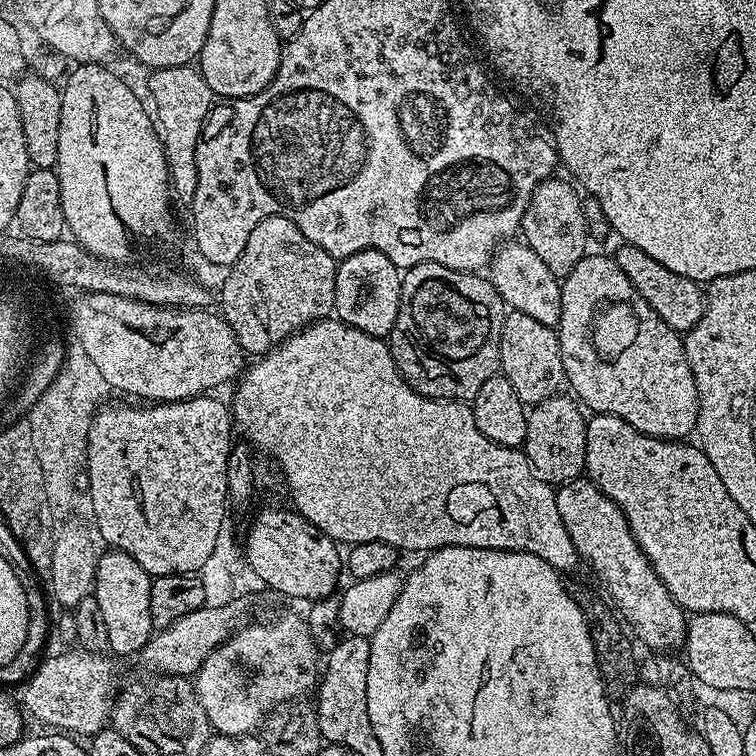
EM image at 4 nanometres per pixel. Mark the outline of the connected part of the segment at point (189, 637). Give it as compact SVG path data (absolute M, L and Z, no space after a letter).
M205 606L186 614L186 618L178 618L178 622L157 631L148 639L138 654L138 660L153 668L151 671L156 674L195 677L204 665L204 657L232 637L233 632L228 629L230 612L231 607L228 606Z

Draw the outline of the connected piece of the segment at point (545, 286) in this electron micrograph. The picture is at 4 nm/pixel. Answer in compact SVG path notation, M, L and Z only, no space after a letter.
M505 242L492 254L490 279L509 309L530 314L538 318L546 327L555 329L560 322L560 285L561 281L523 242Z

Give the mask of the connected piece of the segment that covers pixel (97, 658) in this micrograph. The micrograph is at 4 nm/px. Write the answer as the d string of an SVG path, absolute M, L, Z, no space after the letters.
M75 650L76 652L60 652L57 656L45 655L41 659L40 663L36 665L36 671L28 677L26 683L23 685L24 688L24 700L22 699L22 708L29 717L32 716L40 724L45 724L45 729L48 730L59 730L64 734L75 734L80 738L91 738L96 735L96 733L101 732L104 727L106 727L106 714L111 713L112 703L116 700L116 694L118 691L118 683L116 684L116 668L111 664L110 661L104 660L105 658L101 653L98 652L86 652L83 650Z

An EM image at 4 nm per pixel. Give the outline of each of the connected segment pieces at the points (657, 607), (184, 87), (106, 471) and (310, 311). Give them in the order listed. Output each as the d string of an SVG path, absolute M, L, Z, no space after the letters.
M587 478L559 485L556 501L558 514L562 514L562 526L566 526L576 553L585 565L588 563L592 567L593 574L600 579L599 587L619 600L624 615L635 624L640 636L657 648L683 649L689 617L680 604L674 602L654 566L650 566L619 506L610 502L610 498Z
M195 67L158 68L151 73L148 80L148 92L152 95L151 107L154 109L154 120L162 133L164 153L168 156L170 169L170 188L184 202L191 201L198 186L198 166L196 151L200 141L200 131L208 113L214 107L214 97L210 86L206 86L204 75Z
M205 394L202 396L191 396L189 400L169 400L167 402L152 402L147 406L136 406L140 408L119 408L118 405L112 404L107 408L107 406L101 407L92 418L92 425L89 426L89 438L88 438L88 476L89 476L89 495L92 496L95 507L91 510L91 515L96 517L96 528L95 531L98 533L100 531L100 536L105 540L105 545L111 546L117 552L125 552L130 554L130 558L134 558L134 562L138 562L138 566L142 566L142 570L146 570L149 576L155 578L158 576L186 576L189 574L199 573L200 569L203 566L203 563L206 562L207 558L210 557L210 554L214 551L214 542L217 541L218 530L222 525L226 523L226 516L224 516L224 507L229 507L229 498L227 492L227 459L230 458L230 452L234 443L234 437L232 437L232 432L234 436L234 421L232 414L227 403L224 404L220 400L215 400L215 395Z
M271 216L270 218L262 218L262 222L258 222L258 226L254 226L254 230L250 230L250 238L246 238L246 246L242 246L242 254L238 254L238 258L227 269L228 272L224 276L224 285L220 288L220 296L218 292L218 304L220 300L219 315L223 316L225 322L230 326L230 330L234 330L234 334L238 338L240 347L245 353L263 354L272 351L285 340L286 337L292 336L302 328L307 328L309 324L315 324L317 320L322 320L333 315L336 307L336 266L337 261L330 254L326 254L326 250L322 250L322 246L318 246L314 242L310 242L310 238L306 238L306 234L302 234L302 230L298 230L298 226L290 218L285 216Z

